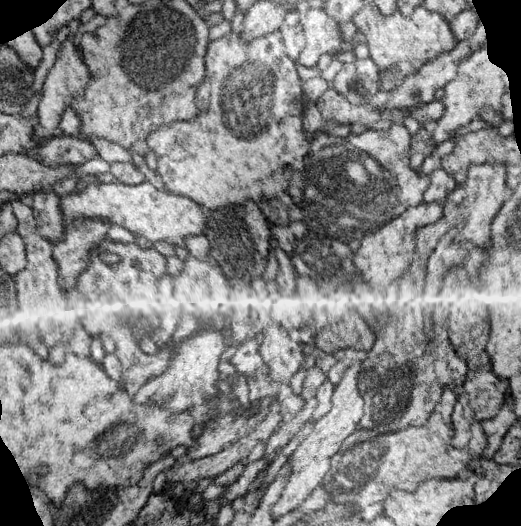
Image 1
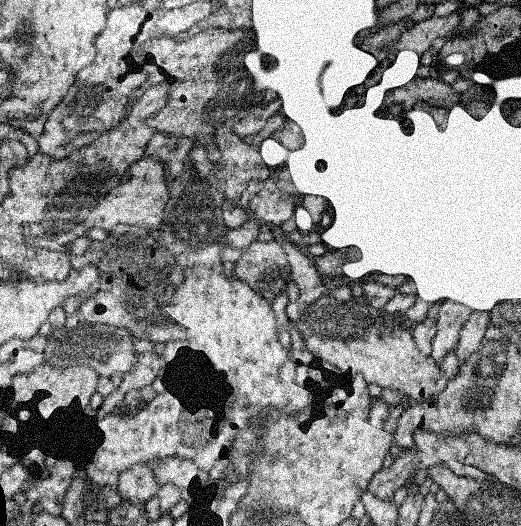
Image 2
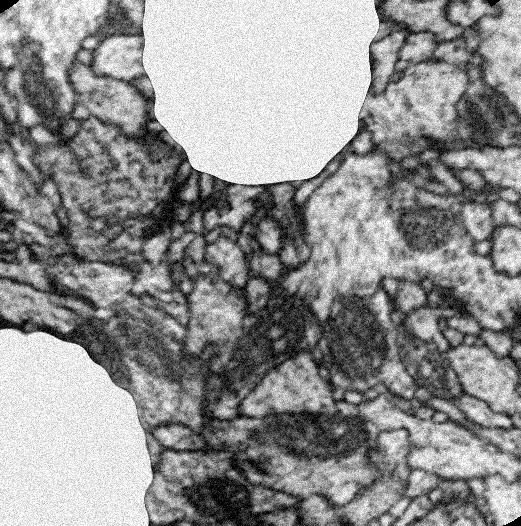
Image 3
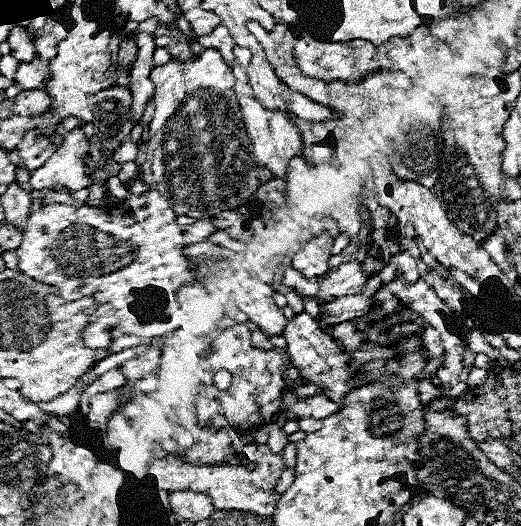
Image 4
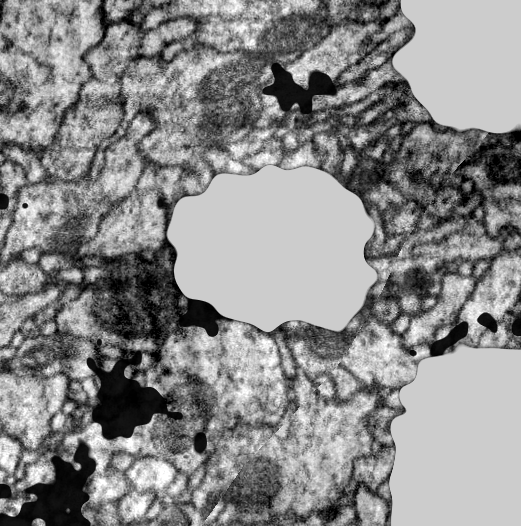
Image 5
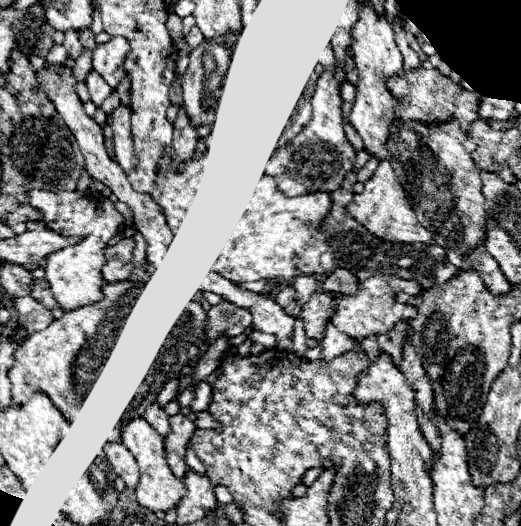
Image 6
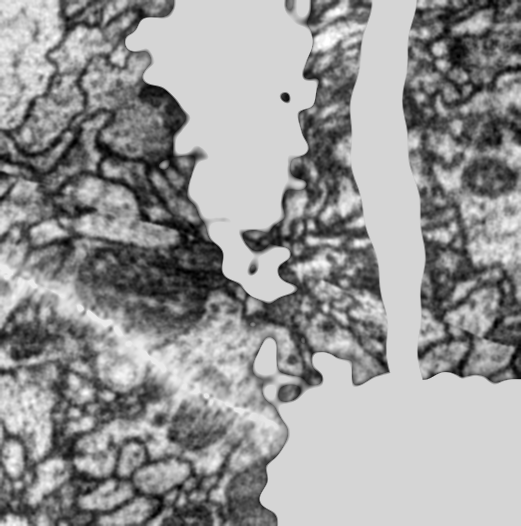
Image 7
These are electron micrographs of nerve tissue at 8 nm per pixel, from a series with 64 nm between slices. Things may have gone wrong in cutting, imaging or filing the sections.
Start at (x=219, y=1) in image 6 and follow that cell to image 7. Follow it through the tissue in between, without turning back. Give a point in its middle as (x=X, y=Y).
(x=23, y=404)

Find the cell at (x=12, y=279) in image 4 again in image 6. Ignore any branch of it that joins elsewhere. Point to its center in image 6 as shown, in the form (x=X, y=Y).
(x=73, y=270)

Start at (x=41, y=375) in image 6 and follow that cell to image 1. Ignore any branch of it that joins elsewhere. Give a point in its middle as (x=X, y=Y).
(x=142, y=210)

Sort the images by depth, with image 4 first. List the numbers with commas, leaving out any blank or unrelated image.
4, 1, 7, 5, 2, 3, 6

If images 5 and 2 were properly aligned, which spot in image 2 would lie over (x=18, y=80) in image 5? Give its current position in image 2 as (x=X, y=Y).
(x=18, y=68)

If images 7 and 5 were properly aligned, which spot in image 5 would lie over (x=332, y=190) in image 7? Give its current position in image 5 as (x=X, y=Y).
(x=373, y=204)

